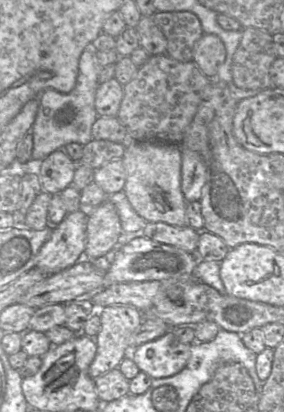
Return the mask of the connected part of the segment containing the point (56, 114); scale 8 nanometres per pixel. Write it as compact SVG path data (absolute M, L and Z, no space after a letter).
M87 47L79 58L79 71L75 87L68 93L57 90L45 90L38 97L39 108L35 122L32 126L33 133L33 164L38 164L49 154L72 142L81 145L89 143L92 137L92 125L99 117L95 109L95 95L99 84L98 78L102 67L96 57L96 51Z

